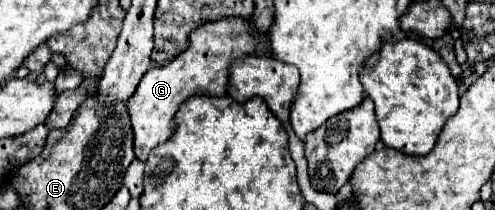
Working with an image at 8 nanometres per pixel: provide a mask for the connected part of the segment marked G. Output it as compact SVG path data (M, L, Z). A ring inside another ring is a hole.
M228 17L200 25L196 31L190 33L188 39L188 49L168 65L150 69L140 79L134 95L128 99L136 157L142 161L148 159L154 147L168 141L168 137L172 135L174 113L178 111L182 101L186 101L192 95L226 95L230 81L228 67L240 57L254 53L258 49L258 43L262 41L262 35L254 29L254 23L250 19Z

